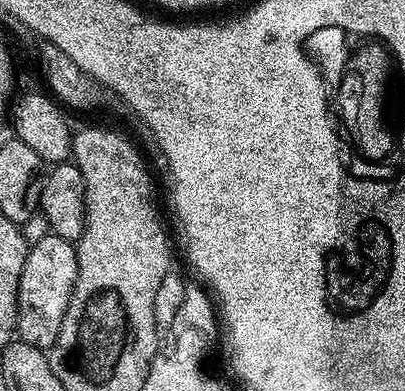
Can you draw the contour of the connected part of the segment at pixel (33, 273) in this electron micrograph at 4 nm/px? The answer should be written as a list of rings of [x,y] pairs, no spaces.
[[[50,234],[35,242],[23,262],[23,274],[19,278],[16,335],[36,348],[52,348],[59,338],[59,326],[63,326],[63,314],[67,314],[76,281],[77,250],[74,241]]]

